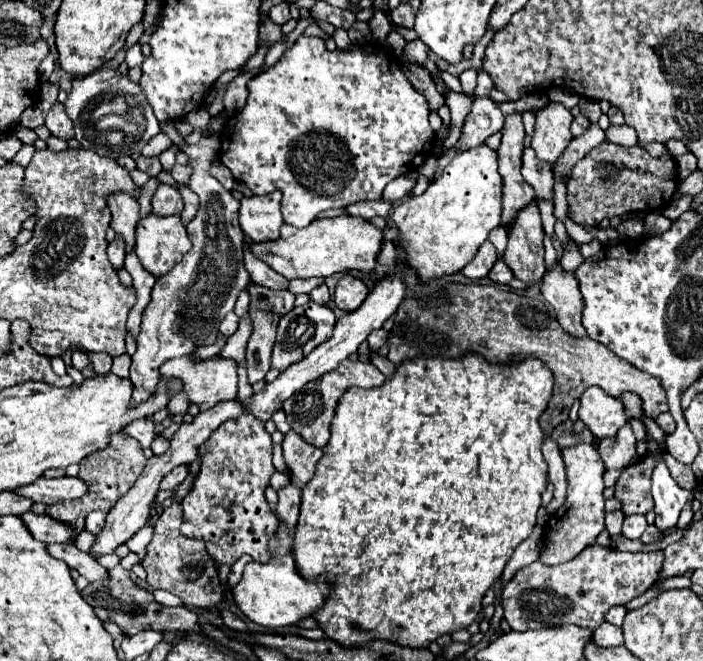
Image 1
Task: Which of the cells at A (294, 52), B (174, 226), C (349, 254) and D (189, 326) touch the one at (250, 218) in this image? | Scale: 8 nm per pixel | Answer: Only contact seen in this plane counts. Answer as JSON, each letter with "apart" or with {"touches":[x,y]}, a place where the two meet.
{"A":{"touches":[280,200]},"B":"apart","C":{"touches":[270,240]},"D":{"touches":[238,220]}}

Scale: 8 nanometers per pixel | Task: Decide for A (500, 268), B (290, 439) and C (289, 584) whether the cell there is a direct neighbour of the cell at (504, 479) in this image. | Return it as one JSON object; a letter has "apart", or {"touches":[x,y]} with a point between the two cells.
{"A":"apart","B":{"touches":[314,469]},"C":{"touches":[313,581]}}

